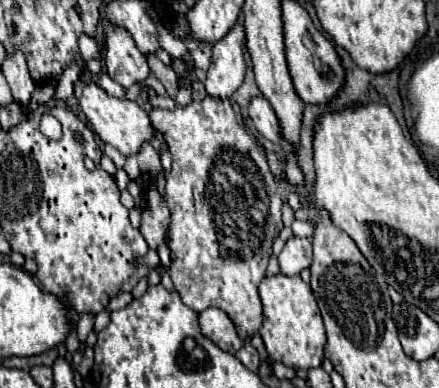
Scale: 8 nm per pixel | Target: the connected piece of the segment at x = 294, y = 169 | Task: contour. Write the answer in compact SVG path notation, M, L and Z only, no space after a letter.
M295 153L287 157L287 167L285 167L285 173L287 173L287 179L289 179L293 185L303 185L303 175L301 175L301 169L297 167Z

